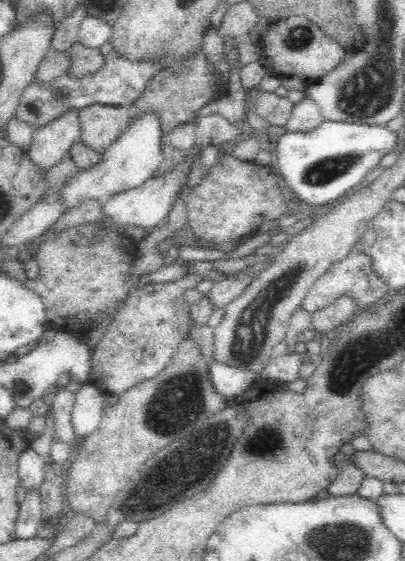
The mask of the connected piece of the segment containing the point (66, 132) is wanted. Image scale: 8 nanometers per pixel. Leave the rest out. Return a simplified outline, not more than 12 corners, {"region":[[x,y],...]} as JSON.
{"region":[[79,108],[33,133],[29,154],[48,168],[81,136]]}

